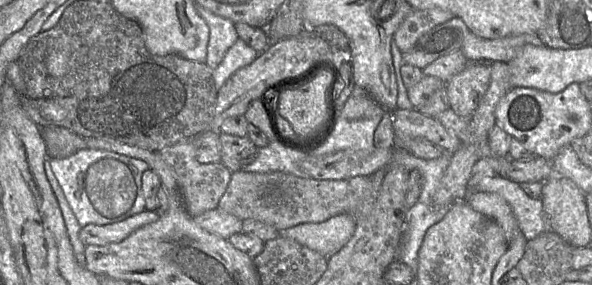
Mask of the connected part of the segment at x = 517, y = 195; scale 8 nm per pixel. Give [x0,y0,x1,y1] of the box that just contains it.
[476,175,553,241]

